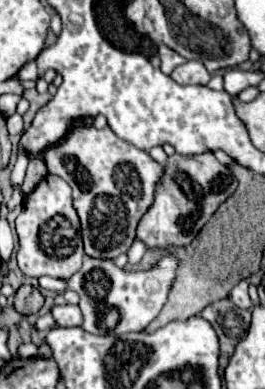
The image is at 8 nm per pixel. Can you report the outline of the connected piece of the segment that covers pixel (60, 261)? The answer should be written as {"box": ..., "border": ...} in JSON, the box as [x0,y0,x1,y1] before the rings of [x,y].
{"box":[17,176,83,280],"border":[[[45,176],[43,182],[25,200],[25,210],[17,218],[19,252],[17,262],[25,276],[61,278],[69,280],[81,266],[83,242],[79,234],[79,218],[71,202],[71,188],[57,176]]]}

